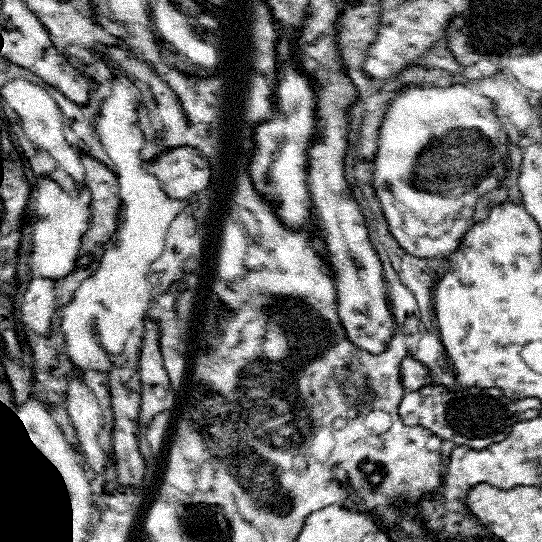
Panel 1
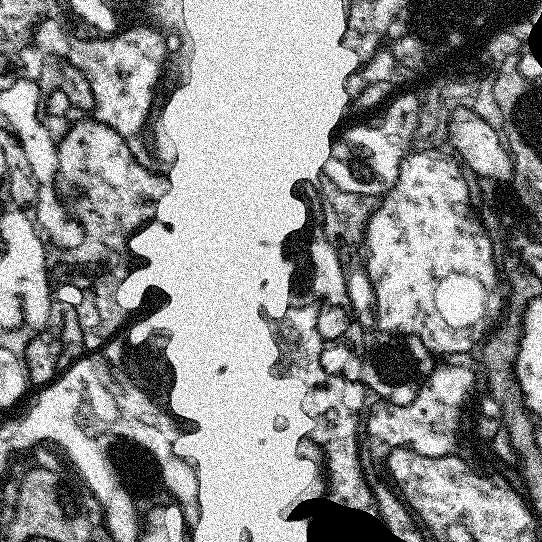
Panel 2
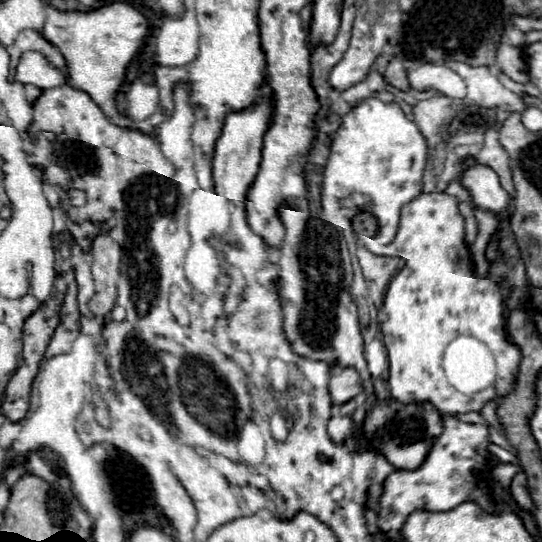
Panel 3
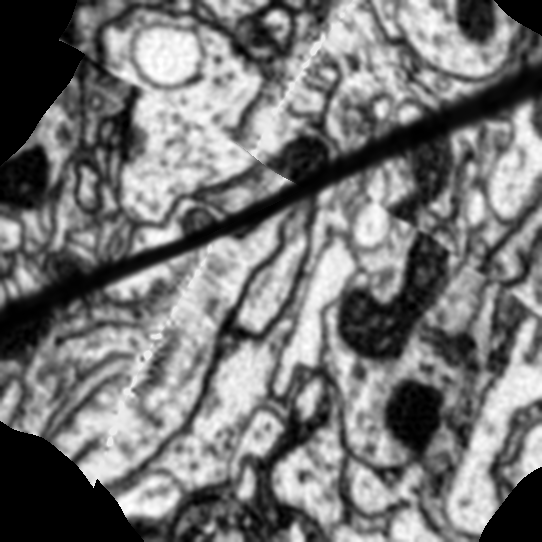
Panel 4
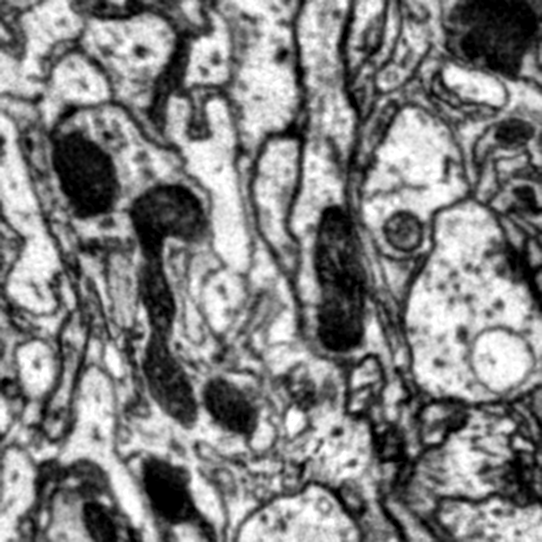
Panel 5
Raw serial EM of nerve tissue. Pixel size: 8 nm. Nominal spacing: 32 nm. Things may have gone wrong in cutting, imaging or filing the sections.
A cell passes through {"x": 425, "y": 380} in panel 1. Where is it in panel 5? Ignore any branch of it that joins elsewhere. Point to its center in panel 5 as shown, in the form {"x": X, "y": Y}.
{"x": 367, "y": 372}

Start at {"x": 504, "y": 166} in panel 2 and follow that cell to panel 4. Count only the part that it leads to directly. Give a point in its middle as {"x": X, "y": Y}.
{"x": 89, "y": 180}

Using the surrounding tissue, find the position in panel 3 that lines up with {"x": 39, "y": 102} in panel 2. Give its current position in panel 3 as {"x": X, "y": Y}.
{"x": 14, "y": 68}

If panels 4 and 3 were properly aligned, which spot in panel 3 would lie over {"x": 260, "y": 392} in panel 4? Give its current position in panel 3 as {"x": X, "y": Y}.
{"x": 201, "y": 72}

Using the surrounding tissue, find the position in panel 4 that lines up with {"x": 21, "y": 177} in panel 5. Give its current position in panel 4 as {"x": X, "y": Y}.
{"x": 467, "y": 462}

